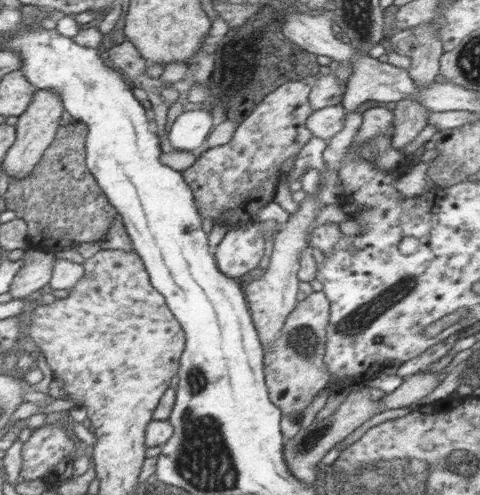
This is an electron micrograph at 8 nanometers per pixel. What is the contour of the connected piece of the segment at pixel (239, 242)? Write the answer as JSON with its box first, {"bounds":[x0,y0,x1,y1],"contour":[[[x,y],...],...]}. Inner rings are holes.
{"bounds":[213,221,266,278],"contour":[[[259,221],[230,228],[213,249],[219,270],[228,277],[243,278],[258,267],[266,249]]]}

